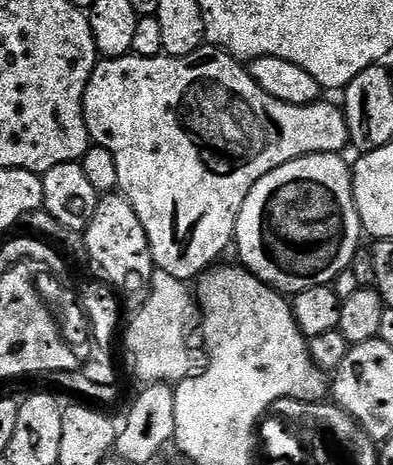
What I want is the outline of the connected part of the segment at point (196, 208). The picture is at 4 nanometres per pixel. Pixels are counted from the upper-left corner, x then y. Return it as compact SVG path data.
M204 44L200 50L184 58L166 56L143 58L140 54L132 53L125 58L103 58L95 63L95 71L85 88L83 115L87 131L91 133L92 143L101 148L109 148L109 152L113 152L113 160L117 160L119 190L133 208L133 212L137 212L137 220L141 220L145 228L145 236L149 240L151 249L151 259L158 269L186 283L206 274L222 259L219 257L226 252L227 246L229 250L234 243L237 216L241 212L241 204L245 204L245 196L249 196L257 180L281 168L281 164L289 164L293 160L303 158L306 154L339 154L349 146L347 116L338 105L330 106L326 100L320 100L308 106L285 104L269 96L269 92L265 92L265 88L261 88L261 84L253 80L250 69L236 55L228 54L226 50L220 50L218 46L210 44Z

